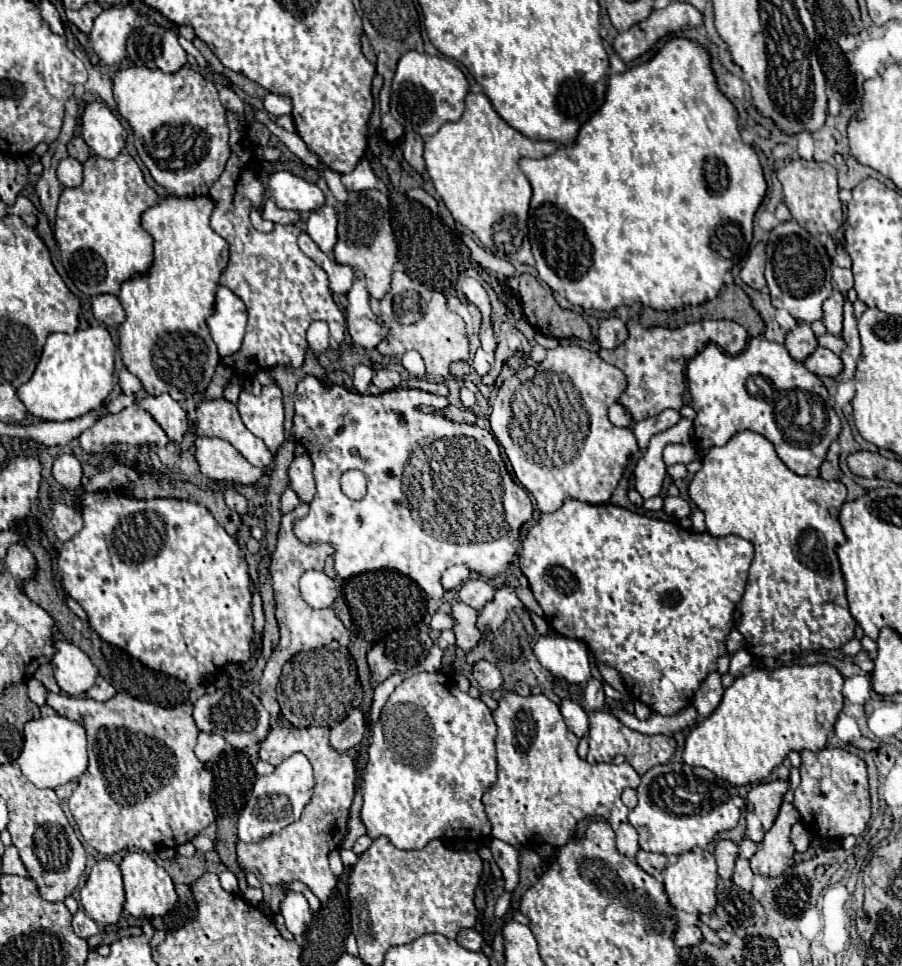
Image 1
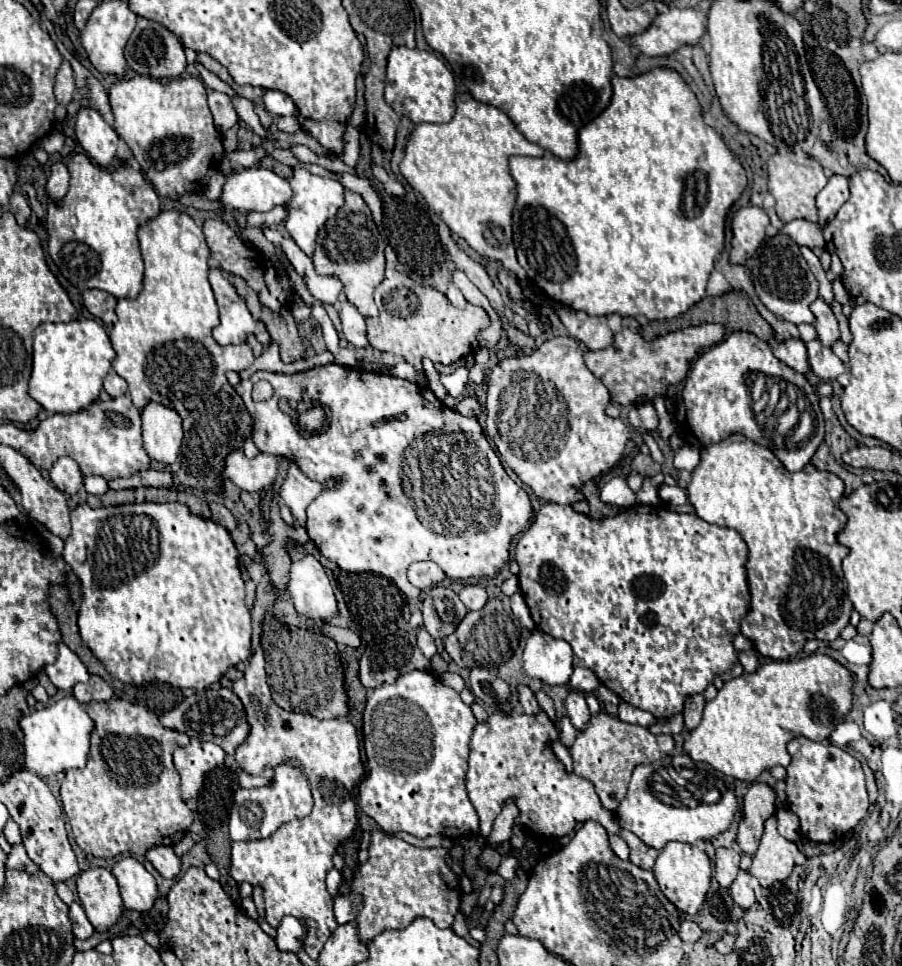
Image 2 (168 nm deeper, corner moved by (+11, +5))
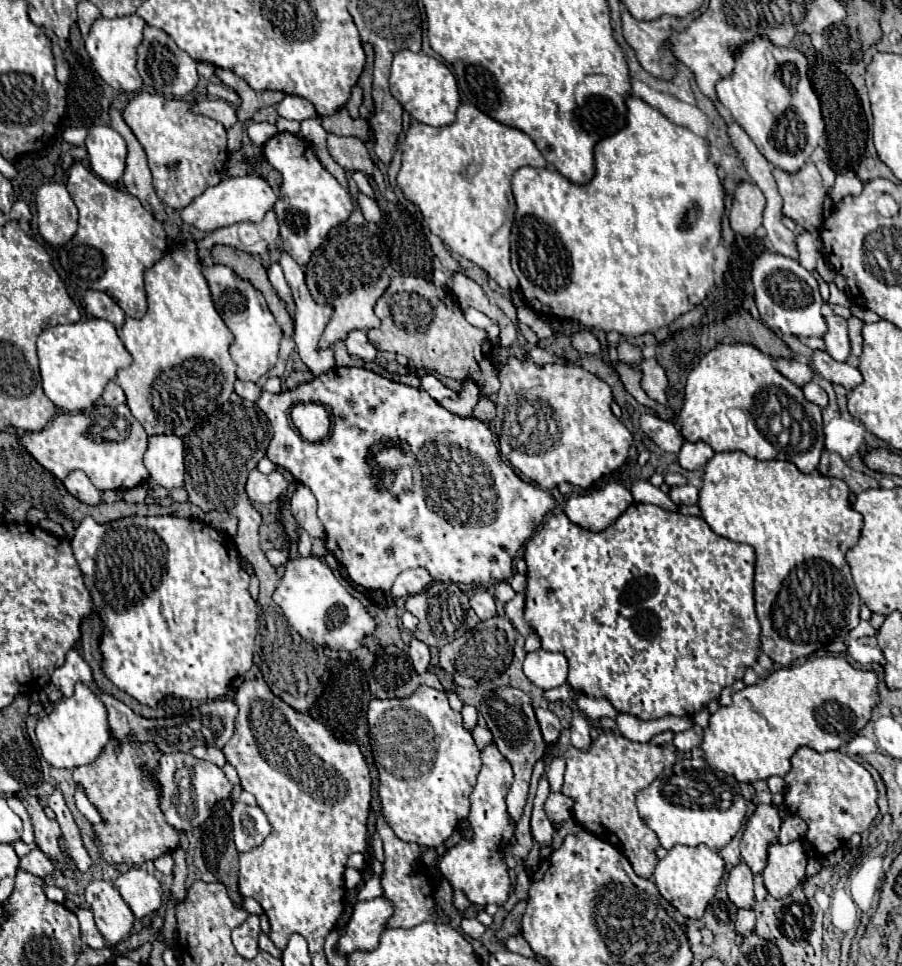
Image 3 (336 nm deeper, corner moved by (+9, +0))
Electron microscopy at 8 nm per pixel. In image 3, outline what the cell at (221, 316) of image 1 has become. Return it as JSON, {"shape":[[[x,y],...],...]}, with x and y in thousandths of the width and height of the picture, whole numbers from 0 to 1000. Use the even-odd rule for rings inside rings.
{"shape":[[[232,274],[232,276],[225,276],[225,285],[232,293],[238,320],[243,322],[249,336],[254,339],[254,343],[261,349],[261,355],[256,355],[254,365],[256,365],[258,374],[263,376],[263,392],[285,394],[307,376],[309,355],[314,349],[309,336],[305,334],[300,322],[296,320],[292,305],[278,293],[265,289],[254,276]]]}

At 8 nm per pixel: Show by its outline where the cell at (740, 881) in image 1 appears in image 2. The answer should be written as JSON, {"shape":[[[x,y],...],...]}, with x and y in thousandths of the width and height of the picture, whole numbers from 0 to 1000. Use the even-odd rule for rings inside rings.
{"shape":[[[819,903],[819,907],[815,909],[815,913],[810,915],[810,928],[813,928],[813,932],[824,940],[824,942],[830,942],[835,936],[837,936],[837,925],[835,925],[835,921],[833,921],[833,917],[830,917],[830,905],[828,903]]]}

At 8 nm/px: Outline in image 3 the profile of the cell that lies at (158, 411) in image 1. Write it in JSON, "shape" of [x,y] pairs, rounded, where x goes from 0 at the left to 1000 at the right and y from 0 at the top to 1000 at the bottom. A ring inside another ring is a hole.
{"shape":[[[167,450],[161,467],[161,483],[170,498],[183,506],[203,504],[203,457],[196,450]]]}

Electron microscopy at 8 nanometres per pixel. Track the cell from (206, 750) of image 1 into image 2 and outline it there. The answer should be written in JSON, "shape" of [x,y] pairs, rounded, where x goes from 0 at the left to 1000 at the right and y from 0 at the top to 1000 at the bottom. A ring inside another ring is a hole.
{"shape":[[[218,764],[212,766],[210,772],[196,774],[192,778],[194,797],[201,803],[201,826],[210,830],[221,824],[225,807],[232,799],[245,793],[249,787],[249,778],[245,772],[236,768],[221,768]]]}

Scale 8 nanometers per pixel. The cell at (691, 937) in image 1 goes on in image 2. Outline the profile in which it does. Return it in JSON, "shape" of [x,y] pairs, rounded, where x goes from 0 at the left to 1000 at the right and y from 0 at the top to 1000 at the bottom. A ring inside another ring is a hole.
{"shape":[[[766,952],[755,954],[755,973],[757,975],[773,975],[777,969],[779,969],[779,963],[771,954],[766,954]]]}

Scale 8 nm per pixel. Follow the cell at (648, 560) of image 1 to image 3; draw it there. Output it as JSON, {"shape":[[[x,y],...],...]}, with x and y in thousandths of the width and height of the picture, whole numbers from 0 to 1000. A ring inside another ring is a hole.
{"shape":[[[702,521],[682,541],[671,550],[653,550],[629,537],[624,529],[611,531],[600,548],[586,558],[580,570],[584,583],[584,610],[582,610],[582,641],[600,661],[600,670],[606,674],[620,674],[631,684],[631,707],[635,713],[646,715],[653,722],[671,722],[686,738],[700,738],[708,744],[731,744],[737,740],[766,742],[788,724],[795,724],[799,713],[826,699],[828,690],[839,686],[844,647],[837,637],[835,620],[835,585],[837,570],[833,564],[815,562],[797,556],[788,550],[779,535],[755,533],[753,529],[737,529],[728,523]]]}

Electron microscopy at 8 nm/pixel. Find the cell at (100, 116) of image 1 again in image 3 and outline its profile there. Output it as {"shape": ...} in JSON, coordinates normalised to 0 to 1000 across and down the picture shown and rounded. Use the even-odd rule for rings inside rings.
{"shape":[[[103,129],[96,138],[94,152],[99,158],[101,175],[116,189],[127,189],[139,177],[139,146],[136,142],[119,129]]]}

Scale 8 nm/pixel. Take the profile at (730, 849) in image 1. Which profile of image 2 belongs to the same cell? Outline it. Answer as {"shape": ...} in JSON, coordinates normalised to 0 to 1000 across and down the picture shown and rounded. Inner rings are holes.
{"shape":[[[797,878],[793,886],[793,907],[802,919],[808,919],[819,903],[822,884],[808,878]]]}

